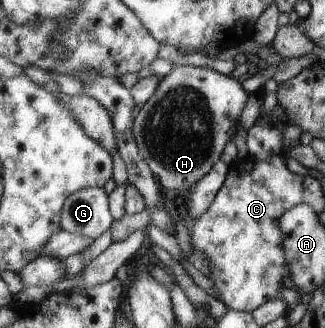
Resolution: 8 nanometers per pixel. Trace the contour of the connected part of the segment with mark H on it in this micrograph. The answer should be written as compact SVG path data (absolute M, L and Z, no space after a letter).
M180 63L161 76L131 129L140 155L162 187L189 190L218 162L222 147L237 132L238 115L249 97L240 84L238 79L230 79L230 75Z

